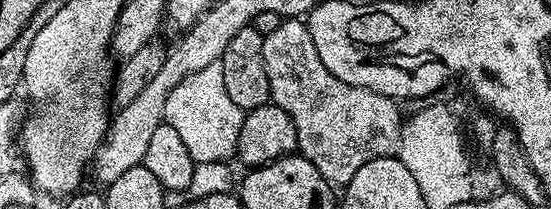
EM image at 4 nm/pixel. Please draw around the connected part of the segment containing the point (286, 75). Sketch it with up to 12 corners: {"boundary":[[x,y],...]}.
{"boundary":[[312,30],[264,35],[271,104],[333,187],[400,148],[397,98],[338,79]]}

